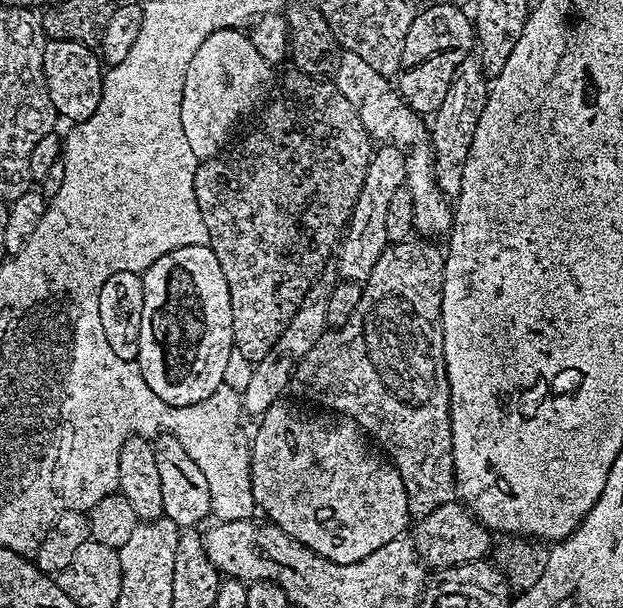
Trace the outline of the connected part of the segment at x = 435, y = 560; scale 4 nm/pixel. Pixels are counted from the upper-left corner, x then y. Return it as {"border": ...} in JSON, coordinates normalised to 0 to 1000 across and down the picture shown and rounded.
{"border":[[[734,822],[713,827],[713,834],[700,834],[693,847],[669,852],[661,863],[665,903],[677,928],[692,938],[724,936],[734,929],[750,929],[759,923],[772,923],[788,908],[788,872],[782,870],[746,831]]]}

